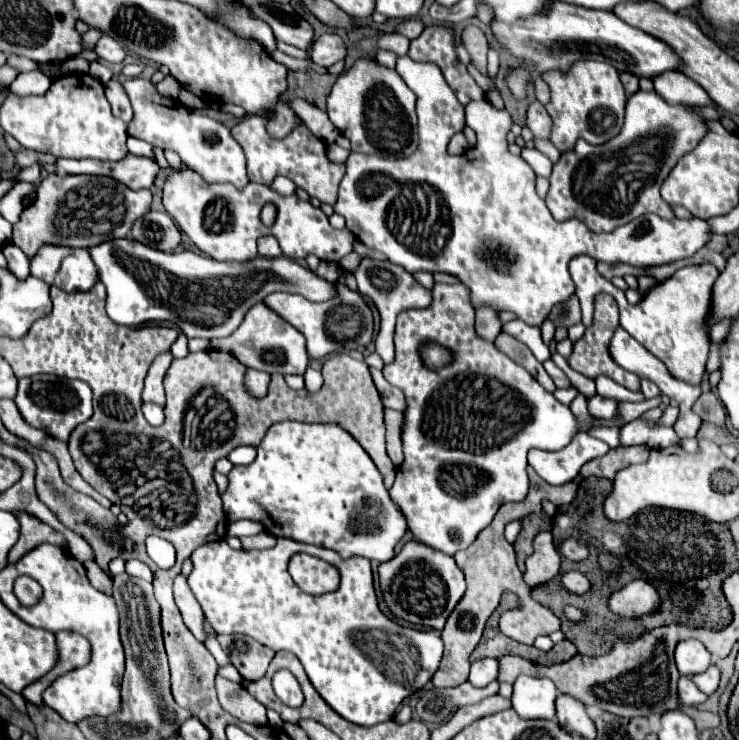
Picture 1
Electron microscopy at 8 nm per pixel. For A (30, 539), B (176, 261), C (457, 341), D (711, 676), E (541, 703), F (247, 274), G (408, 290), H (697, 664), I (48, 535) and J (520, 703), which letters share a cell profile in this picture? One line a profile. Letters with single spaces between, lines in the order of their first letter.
A I
B F
C
D
E J
G
H

